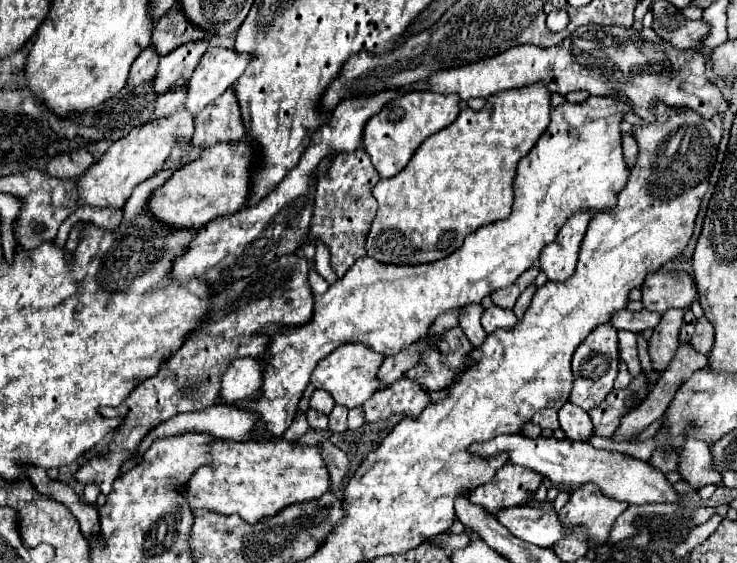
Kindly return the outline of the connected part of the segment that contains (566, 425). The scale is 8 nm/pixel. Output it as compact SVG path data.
M566 402L558 410L558 418L560 418L560 428L566 432L570 440L586 440L592 436L592 422L586 410L580 410L578 406Z

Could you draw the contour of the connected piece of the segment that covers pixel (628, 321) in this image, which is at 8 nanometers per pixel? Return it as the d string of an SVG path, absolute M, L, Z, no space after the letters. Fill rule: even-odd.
M620 310L620 314L614 314L610 324L618 330L630 330L630 332L642 332L646 328L654 328L660 322L660 314L650 312L650 310L640 310L640 312L628 312Z

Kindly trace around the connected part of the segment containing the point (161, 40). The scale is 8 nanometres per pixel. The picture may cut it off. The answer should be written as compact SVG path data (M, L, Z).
M174 6L168 14L164 14L158 22L156 28L152 32L152 46L156 50L156 54L166 56L172 50L176 50L182 44L190 44L190 42L200 42L206 38L204 30L194 28L184 14L180 14L180 8Z

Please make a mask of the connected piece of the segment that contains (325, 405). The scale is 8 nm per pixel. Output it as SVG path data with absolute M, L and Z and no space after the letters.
M314 390L314 394L310 396L310 408L324 412L324 414L330 414L334 408L334 400L326 390Z

